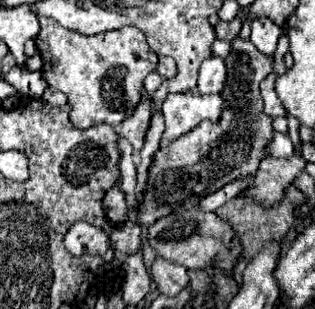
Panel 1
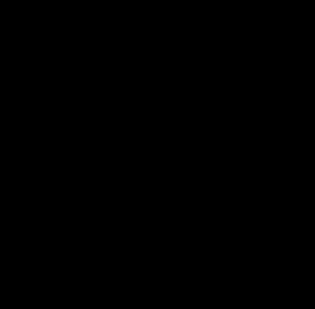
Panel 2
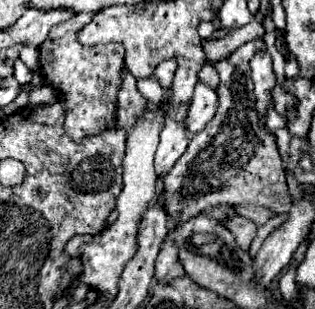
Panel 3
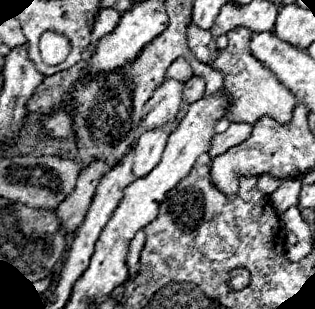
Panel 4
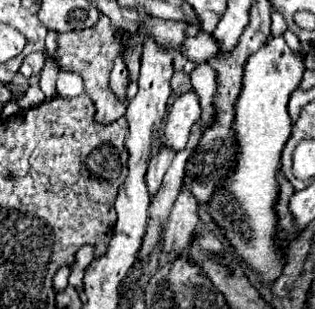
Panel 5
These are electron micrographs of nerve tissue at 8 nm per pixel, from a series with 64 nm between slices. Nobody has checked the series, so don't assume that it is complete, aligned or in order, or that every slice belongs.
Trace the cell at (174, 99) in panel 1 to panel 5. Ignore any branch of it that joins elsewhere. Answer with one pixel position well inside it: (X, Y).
(162, 161)

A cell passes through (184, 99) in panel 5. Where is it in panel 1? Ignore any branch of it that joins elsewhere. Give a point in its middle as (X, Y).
(212, 78)

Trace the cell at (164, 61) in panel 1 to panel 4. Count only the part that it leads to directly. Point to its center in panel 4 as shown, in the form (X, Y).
(107, 110)

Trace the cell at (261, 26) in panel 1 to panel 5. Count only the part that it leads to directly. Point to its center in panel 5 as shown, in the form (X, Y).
(244, 208)

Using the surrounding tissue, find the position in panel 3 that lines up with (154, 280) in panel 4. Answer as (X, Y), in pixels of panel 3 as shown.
(61, 240)

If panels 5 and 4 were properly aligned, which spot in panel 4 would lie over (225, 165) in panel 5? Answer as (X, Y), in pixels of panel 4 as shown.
(103, 109)

